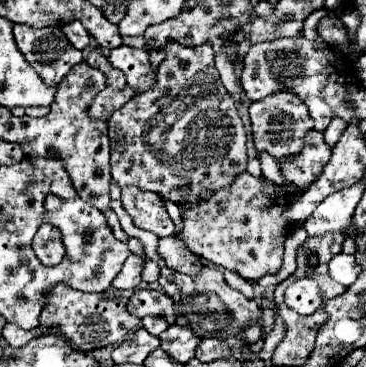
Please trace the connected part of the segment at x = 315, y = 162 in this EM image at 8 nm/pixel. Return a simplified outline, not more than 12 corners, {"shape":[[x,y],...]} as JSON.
{"shape":[[309,130],[303,150],[279,164],[281,176],[303,192],[321,176],[331,146]]}

